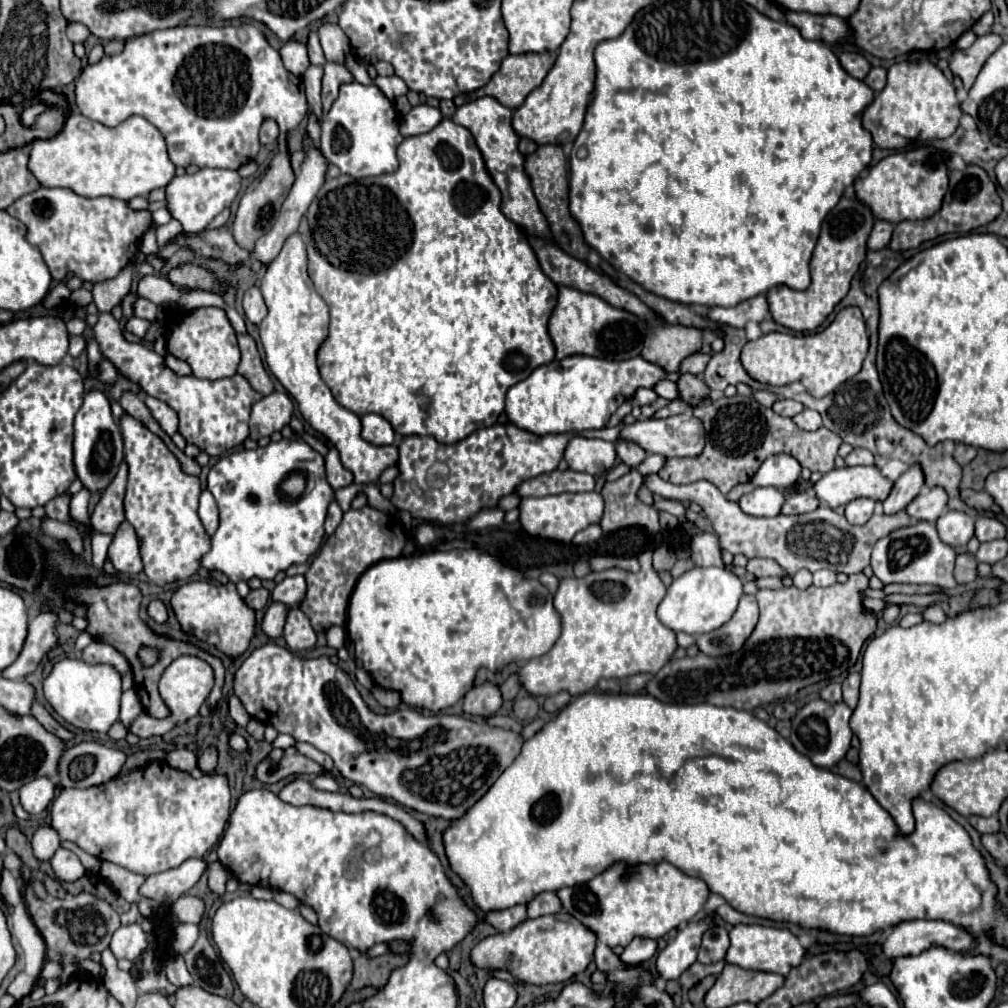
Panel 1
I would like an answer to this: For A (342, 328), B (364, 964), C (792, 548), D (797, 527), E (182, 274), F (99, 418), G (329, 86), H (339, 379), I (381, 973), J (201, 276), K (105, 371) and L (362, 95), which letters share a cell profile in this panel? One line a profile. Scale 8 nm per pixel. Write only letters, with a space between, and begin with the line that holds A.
A H
B I
C D
E J
F
G
K
L

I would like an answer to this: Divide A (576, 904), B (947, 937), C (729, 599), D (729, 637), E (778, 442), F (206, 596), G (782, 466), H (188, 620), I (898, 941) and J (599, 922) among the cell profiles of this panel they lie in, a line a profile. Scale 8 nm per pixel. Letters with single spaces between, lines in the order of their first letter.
A J
B I
C
D
E
F H
G

